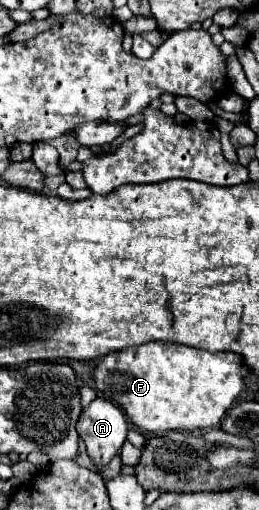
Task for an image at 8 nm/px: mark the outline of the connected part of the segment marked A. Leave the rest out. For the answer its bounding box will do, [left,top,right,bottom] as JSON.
[76,396,128,466]

